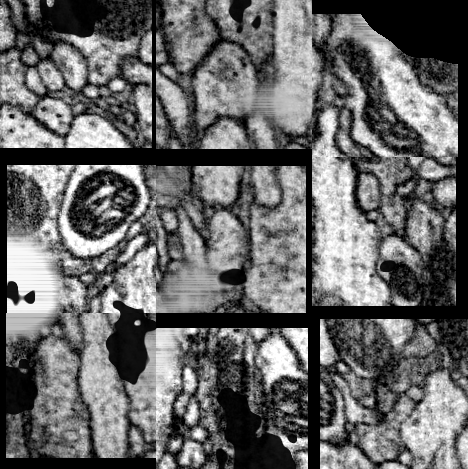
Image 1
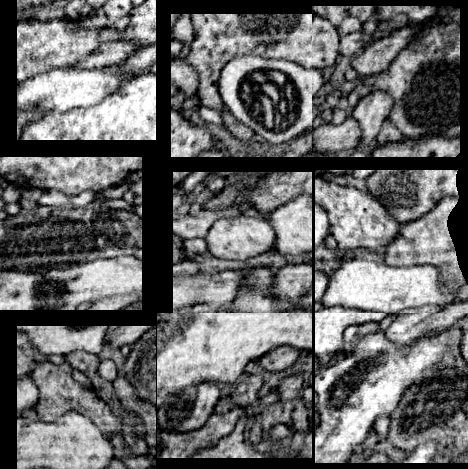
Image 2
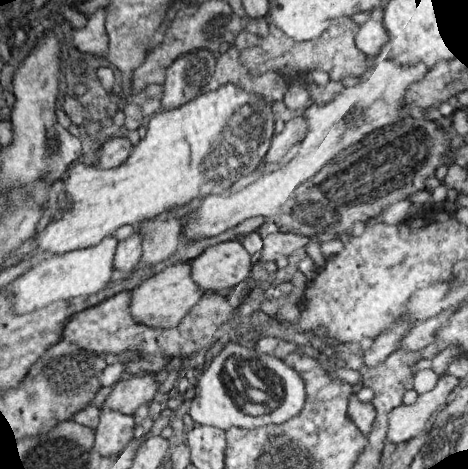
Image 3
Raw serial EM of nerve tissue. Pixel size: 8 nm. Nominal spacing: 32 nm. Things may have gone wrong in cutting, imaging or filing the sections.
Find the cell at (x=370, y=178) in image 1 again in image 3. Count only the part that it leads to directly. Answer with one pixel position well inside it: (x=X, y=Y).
(x=113, y=152)

